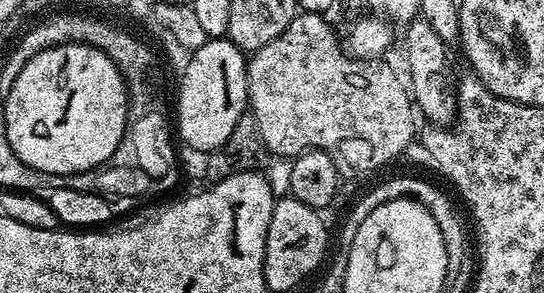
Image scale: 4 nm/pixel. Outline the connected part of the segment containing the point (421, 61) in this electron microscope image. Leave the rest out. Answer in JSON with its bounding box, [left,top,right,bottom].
[406,17,457,127]

